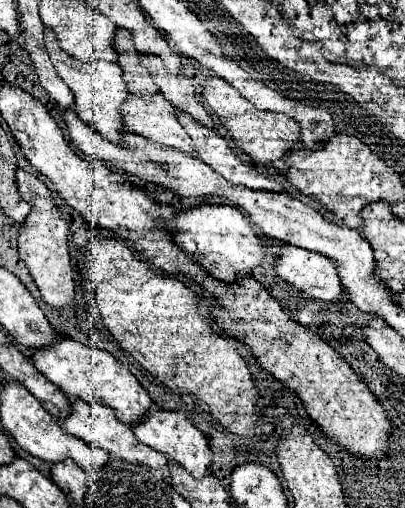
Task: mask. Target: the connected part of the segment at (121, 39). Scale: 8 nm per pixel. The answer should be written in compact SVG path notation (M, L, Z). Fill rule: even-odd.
M118 29L114 45L120 55L118 65L124 71L124 81L128 85L128 91L136 97L148 97L158 93L158 87L154 85L148 69L140 61L140 53L134 47L132 33L128 29Z

